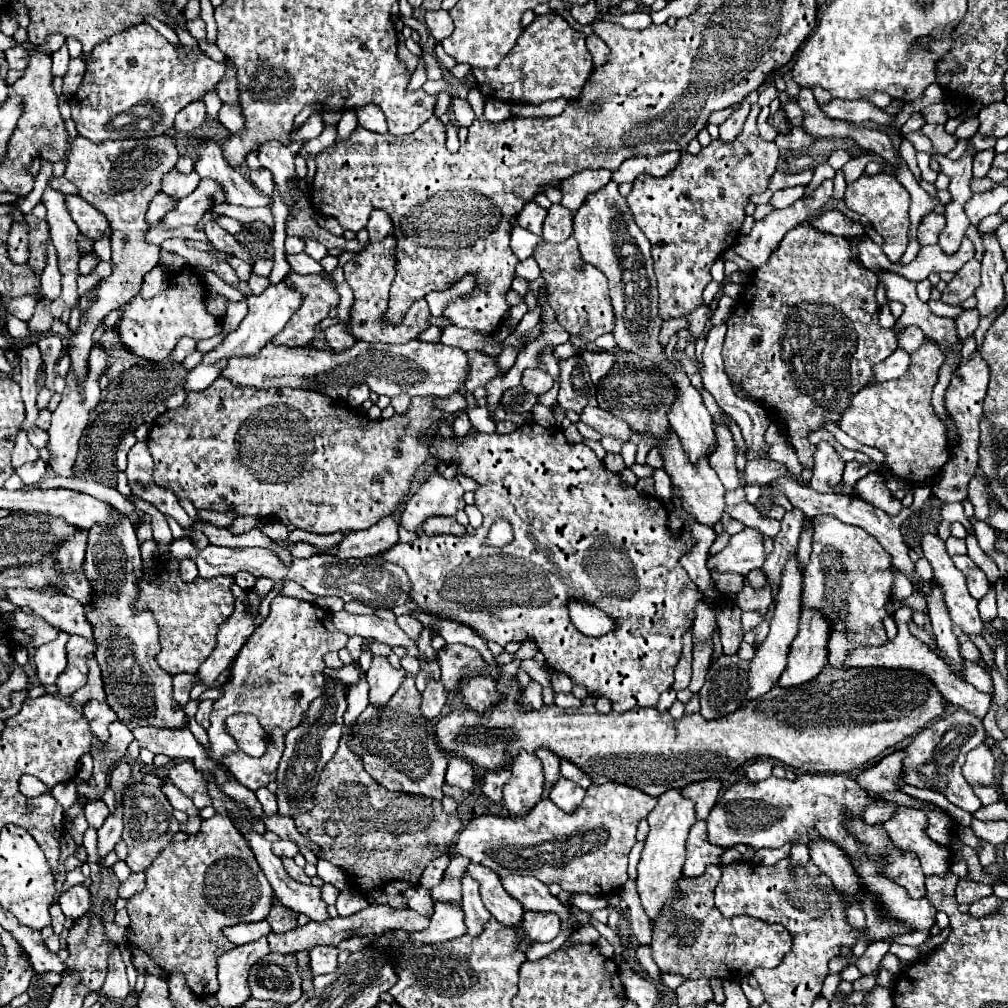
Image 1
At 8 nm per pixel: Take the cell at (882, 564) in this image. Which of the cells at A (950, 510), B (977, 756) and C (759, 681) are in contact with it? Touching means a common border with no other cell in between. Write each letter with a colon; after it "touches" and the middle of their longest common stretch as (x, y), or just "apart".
A: apart
B: apart
C: touches (801, 589)

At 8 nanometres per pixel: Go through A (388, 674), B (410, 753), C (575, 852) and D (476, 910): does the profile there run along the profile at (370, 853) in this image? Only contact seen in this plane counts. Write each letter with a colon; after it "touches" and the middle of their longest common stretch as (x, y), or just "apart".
A: touches (367, 690)
B: touches (382, 784)
C: touches (438, 845)
D: apart

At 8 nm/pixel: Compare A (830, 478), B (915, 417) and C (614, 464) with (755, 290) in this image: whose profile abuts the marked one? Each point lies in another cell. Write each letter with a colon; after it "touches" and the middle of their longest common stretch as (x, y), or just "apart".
A: touches (813, 456)
B: touches (852, 398)
C: apart

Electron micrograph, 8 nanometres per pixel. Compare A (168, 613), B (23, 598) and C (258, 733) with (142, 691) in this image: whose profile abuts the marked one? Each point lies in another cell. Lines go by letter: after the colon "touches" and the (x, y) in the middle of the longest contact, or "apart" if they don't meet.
A: touches (156, 623)
B: touches (89, 622)
C: apart

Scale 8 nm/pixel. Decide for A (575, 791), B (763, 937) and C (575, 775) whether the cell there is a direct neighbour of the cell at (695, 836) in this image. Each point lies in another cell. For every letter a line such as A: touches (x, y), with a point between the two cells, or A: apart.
A: apart
B: touches (703, 871)
C: apart

